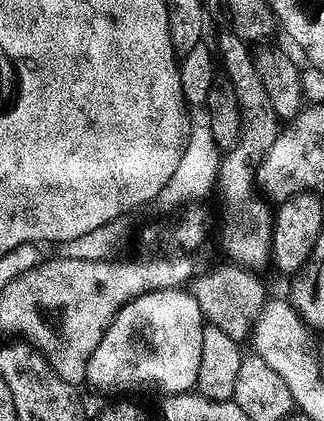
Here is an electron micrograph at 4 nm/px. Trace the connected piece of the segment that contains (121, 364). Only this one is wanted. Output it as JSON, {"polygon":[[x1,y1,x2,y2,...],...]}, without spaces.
{"polygon":[[167,289,165,291,153,291,147,295,136,297,128,305,124,305,120,309,120,313,108,325,108,329,104,333,104,337,100,337,100,345,96,345,96,349,92,353,92,357,86,366,86,383,89,386,99,387,100,390,106,391,109,387,142,387,147,383,150,387,159,387,162,393,166,395,181,395,190,393,195,390,198,381,198,369,200,363,200,341,202,340,202,329,204,320,199,313,198,307,195,305,193,296,184,289]]}

